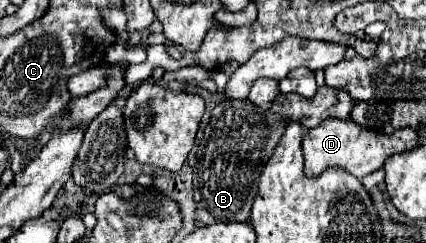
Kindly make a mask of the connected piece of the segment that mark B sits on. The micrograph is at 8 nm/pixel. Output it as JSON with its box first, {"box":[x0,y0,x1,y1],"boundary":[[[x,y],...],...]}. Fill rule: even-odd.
{"box":[189,85,355,225],"boundary":[[[321,85],[313,99],[297,93],[279,93],[267,111],[247,99],[221,101],[211,111],[211,119],[189,159],[189,165],[193,167],[197,221],[201,225],[219,221],[247,221],[251,215],[253,193],[257,193],[259,175],[285,131],[285,119],[299,121],[303,127],[317,127],[327,117],[349,119],[353,105],[355,101],[347,91],[333,89],[329,85]]]}

